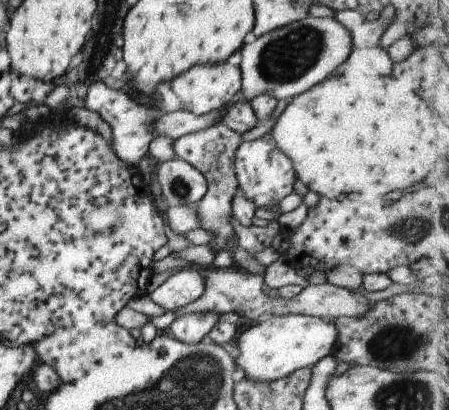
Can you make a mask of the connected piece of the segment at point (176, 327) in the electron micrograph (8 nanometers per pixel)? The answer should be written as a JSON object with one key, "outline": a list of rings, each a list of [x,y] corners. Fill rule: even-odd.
{"outline":[[[206,311],[201,313],[184,313],[174,317],[166,332],[172,338],[185,343],[198,342],[218,321],[220,314]]]}

